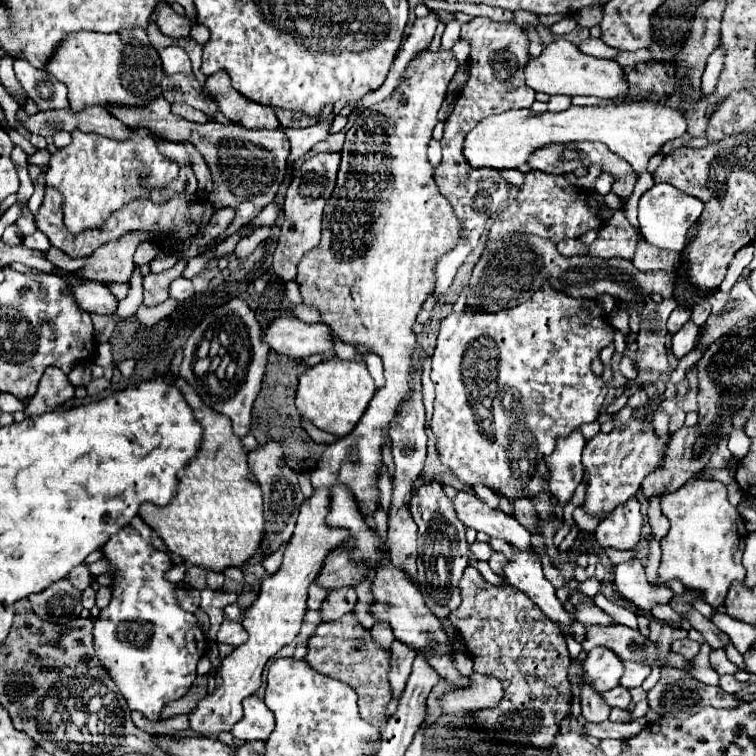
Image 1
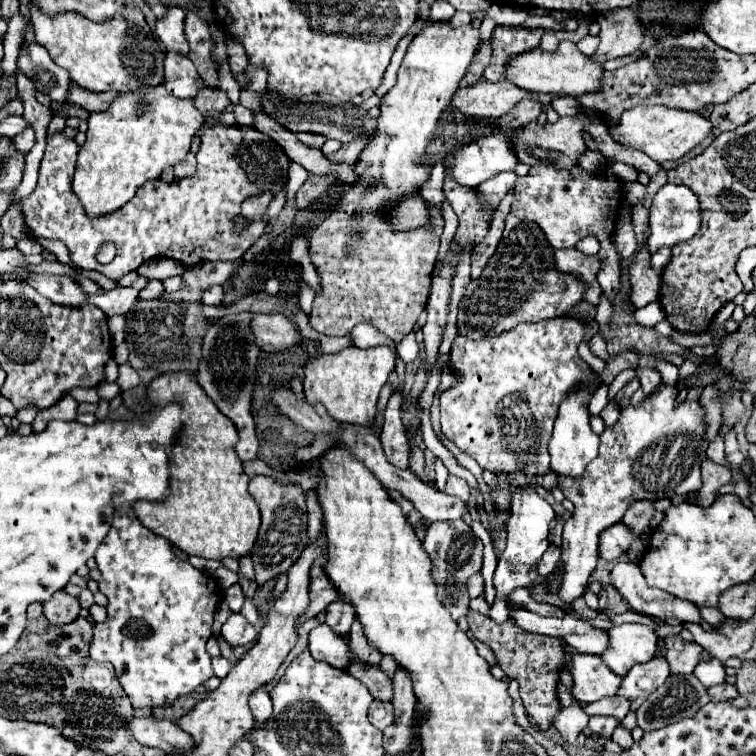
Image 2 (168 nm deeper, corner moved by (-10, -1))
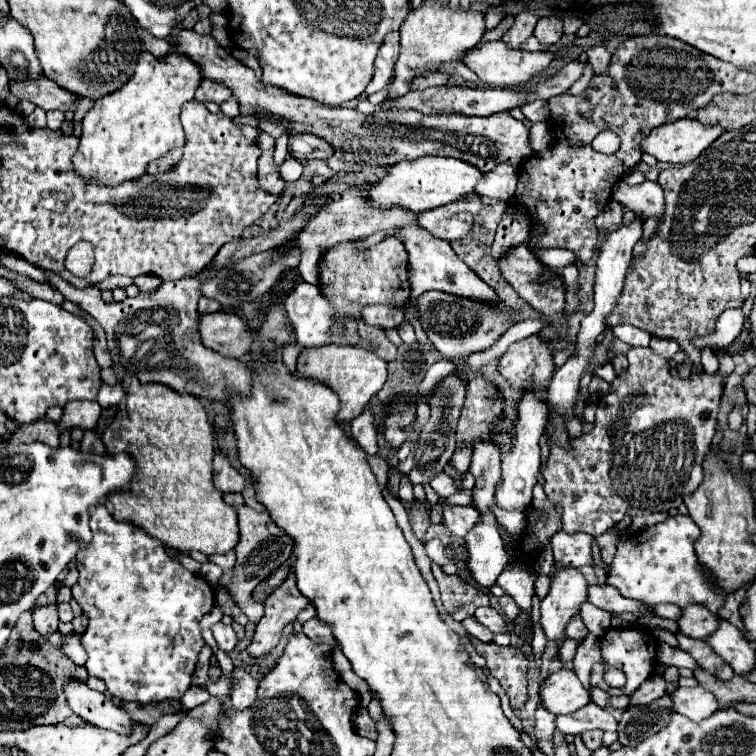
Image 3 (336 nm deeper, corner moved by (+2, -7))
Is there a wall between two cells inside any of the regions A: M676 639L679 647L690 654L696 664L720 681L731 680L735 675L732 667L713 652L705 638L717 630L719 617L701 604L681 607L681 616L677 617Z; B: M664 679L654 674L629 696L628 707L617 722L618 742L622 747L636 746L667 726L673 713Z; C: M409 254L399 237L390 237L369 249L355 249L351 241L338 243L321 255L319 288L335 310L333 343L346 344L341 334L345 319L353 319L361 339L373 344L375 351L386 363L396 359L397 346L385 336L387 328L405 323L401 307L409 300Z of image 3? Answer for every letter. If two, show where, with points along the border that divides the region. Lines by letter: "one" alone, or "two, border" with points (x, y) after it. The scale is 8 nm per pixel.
A: two, border (677, 633), (679, 632), (704, 641)
B: two, border (667, 694), (658, 697), (647, 705), (628, 707)
C: two, border (400, 308), (376, 303), (367, 305), (359, 313), (359, 317), (365, 323), (384, 329)

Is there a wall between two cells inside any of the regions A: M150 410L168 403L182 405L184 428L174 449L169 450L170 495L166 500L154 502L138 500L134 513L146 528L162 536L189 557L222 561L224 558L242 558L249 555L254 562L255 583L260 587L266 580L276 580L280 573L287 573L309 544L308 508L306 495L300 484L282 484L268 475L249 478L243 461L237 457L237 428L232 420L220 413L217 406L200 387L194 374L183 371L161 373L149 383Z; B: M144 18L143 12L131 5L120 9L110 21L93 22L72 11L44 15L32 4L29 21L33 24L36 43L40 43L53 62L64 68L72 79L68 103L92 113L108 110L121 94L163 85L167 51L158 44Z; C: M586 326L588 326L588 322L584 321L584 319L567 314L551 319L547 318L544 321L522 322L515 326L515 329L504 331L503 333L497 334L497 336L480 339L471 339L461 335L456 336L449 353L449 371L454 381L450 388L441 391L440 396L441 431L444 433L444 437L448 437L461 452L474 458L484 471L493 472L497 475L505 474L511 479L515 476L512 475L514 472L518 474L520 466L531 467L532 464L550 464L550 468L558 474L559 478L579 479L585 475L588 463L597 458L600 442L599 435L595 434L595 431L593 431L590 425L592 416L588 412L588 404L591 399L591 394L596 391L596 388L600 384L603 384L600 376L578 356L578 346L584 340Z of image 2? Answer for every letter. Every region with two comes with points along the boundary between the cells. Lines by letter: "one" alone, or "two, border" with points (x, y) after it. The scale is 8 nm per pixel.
A: two, border (251, 478), (248, 481), (247, 491), (259, 508), (260, 524), (254, 545), (249, 554)
B: two, border (73, 83), (79, 87), (96, 92), (114, 89), (121, 93)
C: two, border (590, 394), (584, 388), (580, 388), (570, 393), (559, 404), (547, 444), (550, 464)

